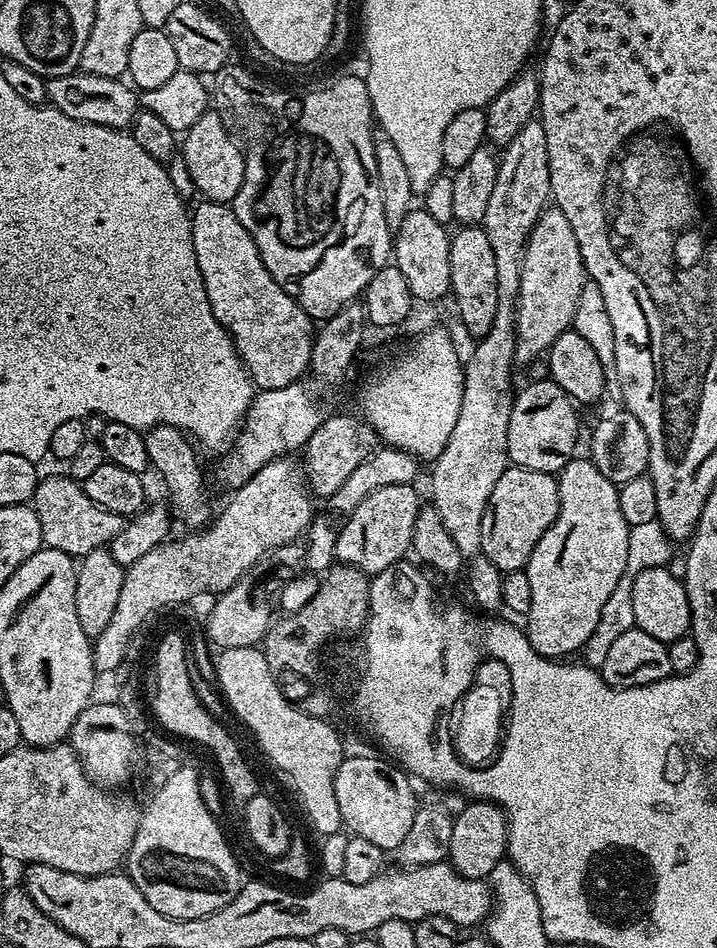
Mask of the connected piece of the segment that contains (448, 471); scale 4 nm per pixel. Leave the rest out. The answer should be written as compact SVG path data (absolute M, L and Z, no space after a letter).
M540 119L528 120L526 126L522 126L522 130L514 134L514 142L503 145L499 162L498 178L494 178L494 191L490 193L490 202L482 221L486 238L490 238L490 247L494 250L494 266L498 266L498 314L494 318L494 326L490 326L488 333L475 341L476 349L463 365L464 389L458 422L450 433L450 442L446 442L446 450L442 450L442 454L438 454L438 458L430 464L431 507L438 510L442 526L446 526L450 538L454 538L458 550L465 558L481 555L482 514L486 514L486 502L490 502L490 494L494 494L494 482L498 482L498 478L502 478L502 474L510 466L506 434L514 399L512 368L516 364L516 299L520 293L520 267L524 261L524 247L528 245L528 236L545 208L549 207L552 195L550 158L546 154L546 130L542 130Z

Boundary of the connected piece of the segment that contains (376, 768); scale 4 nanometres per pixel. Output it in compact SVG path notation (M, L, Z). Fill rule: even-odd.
M345 755L334 780L334 794L338 797L338 810L342 813L344 828L351 835L367 838L382 849L396 850L410 831L418 801L408 773L391 759L383 759Z

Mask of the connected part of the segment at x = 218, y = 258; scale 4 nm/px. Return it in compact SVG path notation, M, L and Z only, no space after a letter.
M201 199L195 207L190 212L194 254L198 258L198 270L202 270L202 282L206 286L206 298L214 310L214 318L218 318L218 322L232 335L240 360L257 389L281 388L297 383L303 377L300 375L309 371L314 337L312 317L298 306L289 292L274 282L270 270L266 270L266 262L262 262L262 254L258 254L258 246L254 246L254 238L250 238L246 226L238 222L228 204Z

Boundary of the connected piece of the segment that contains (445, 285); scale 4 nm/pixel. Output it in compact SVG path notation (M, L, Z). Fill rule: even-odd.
M422 206L413 207L412 212L406 214L406 218L402 218L402 226L394 229L394 263L398 270L402 270L402 275L406 278L412 295L417 301L440 300L443 296L447 297L452 287L449 229L443 224L434 222L434 218L430 218L430 214L426 214L426 210Z

